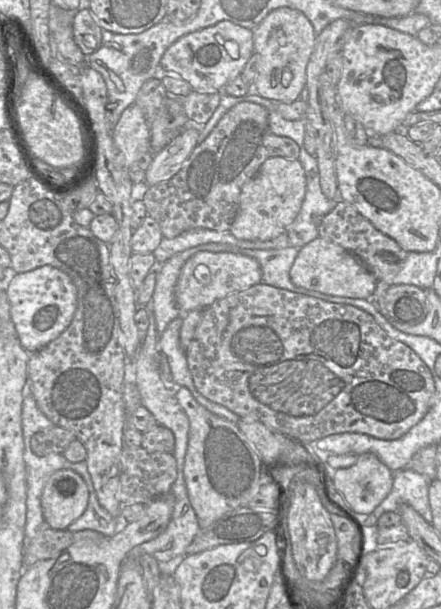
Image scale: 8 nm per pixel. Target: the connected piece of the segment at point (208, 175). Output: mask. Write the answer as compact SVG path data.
M240 102L232 107L218 122L208 137L198 144L180 171L171 179L148 188L142 201L147 215L160 226L163 238L172 239L192 229L229 231L237 214L241 189L258 172L269 158L282 157L288 160L299 158L300 146L291 138L273 134L269 127L270 111L254 102Z

